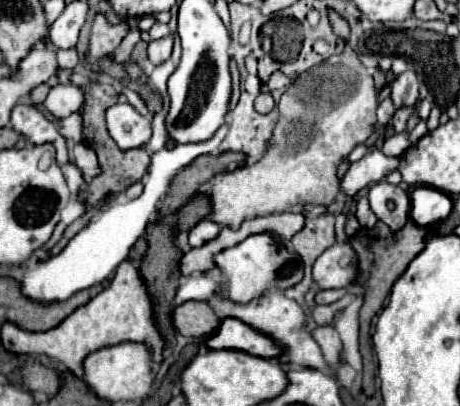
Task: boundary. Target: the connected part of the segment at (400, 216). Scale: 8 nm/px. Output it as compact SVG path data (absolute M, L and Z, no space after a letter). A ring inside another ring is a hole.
M386 181L376 183L368 191L370 207L380 221L384 221L392 231L400 231L410 215L410 197L400 185Z

